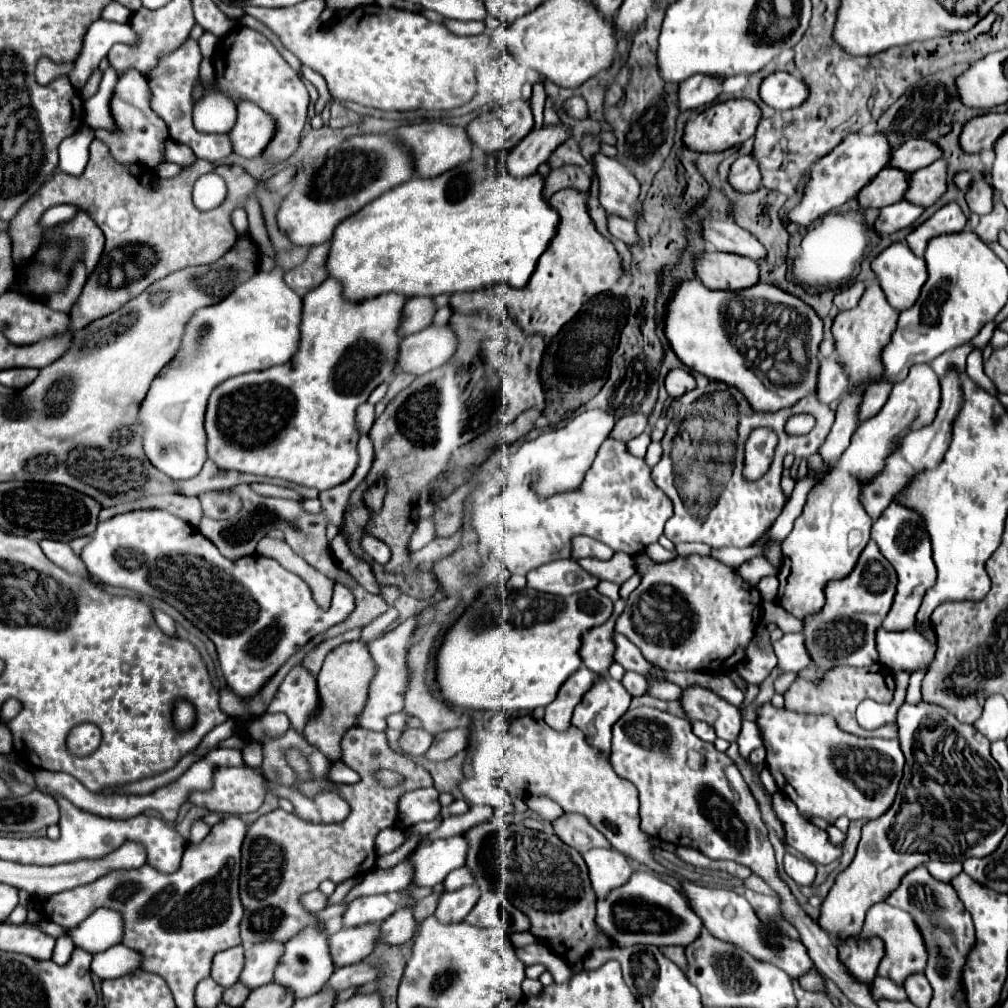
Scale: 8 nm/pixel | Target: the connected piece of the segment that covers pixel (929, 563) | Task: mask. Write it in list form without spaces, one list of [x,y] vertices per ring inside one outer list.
[[[891,502],[887,506],[887,510],[881,514],[881,518],[873,524],[871,538],[877,542],[881,554],[891,562],[891,566],[895,568],[895,572],[899,576],[895,602],[893,602],[887,618],[883,620],[883,628],[889,632],[909,630],[915,624],[915,614],[921,606],[921,600],[923,600],[927,588],[931,588],[935,584],[935,578],[937,578],[935,562],[931,556],[933,550],[931,550],[929,534],[925,530],[921,518],[915,512],[899,506],[897,502]]]

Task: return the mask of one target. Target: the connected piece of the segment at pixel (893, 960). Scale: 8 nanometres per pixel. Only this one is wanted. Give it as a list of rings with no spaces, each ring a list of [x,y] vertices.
[[[879,902],[877,906],[871,906],[865,918],[865,926],[863,932],[859,934],[861,938],[869,938],[869,936],[879,936],[885,942],[885,958],[879,964],[877,974],[887,976],[891,980],[895,980],[897,984],[901,984],[909,974],[915,972],[923,972],[925,970],[925,958],[927,958],[927,950],[923,944],[923,936],[917,928],[917,924],[913,922],[913,918],[903,912],[897,910],[885,902]]]

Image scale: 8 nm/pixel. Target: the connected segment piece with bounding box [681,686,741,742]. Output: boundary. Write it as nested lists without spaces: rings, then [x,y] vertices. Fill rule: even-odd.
[[[701,686],[687,688],[681,696],[681,702],[689,720],[703,720],[715,728],[719,738],[737,742],[741,732],[741,714],[733,704]]]

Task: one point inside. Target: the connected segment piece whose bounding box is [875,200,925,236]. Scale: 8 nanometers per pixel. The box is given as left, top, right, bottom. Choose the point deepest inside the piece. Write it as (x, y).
(901, 215)

